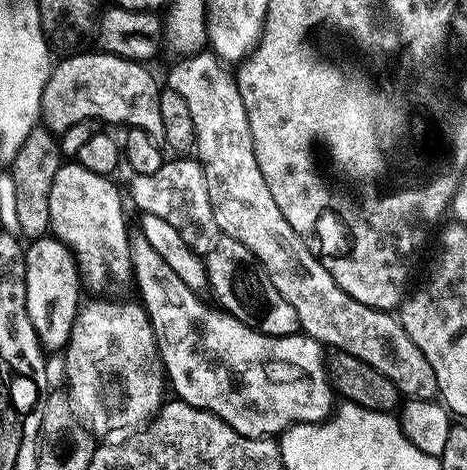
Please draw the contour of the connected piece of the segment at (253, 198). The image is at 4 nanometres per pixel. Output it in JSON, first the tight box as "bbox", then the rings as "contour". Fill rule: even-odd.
{"bbox":[166,49,440,400],"contour":[[[205,49],[197,51],[195,55],[183,56],[172,67],[172,72],[166,80],[167,86],[174,89],[174,93],[186,97],[186,105],[190,105],[190,117],[194,117],[194,133],[196,134],[196,150],[195,158],[199,160],[201,169],[205,173],[207,192],[210,195],[210,206],[217,221],[218,229],[221,235],[229,235],[234,237],[234,241],[242,241],[242,245],[246,245],[246,249],[250,249],[250,253],[254,253],[254,257],[260,262],[260,266],[270,277],[270,281],[274,285],[274,289],[278,289],[278,293],[282,293],[282,297],[286,297],[286,301],[290,301],[290,305],[294,305],[294,313],[298,313],[298,321],[300,322],[300,331],[309,335],[312,339],[317,339],[325,348],[332,347],[336,351],[345,351],[354,357],[358,357],[362,361],[366,361],[370,365],[374,365],[374,369],[378,369],[378,373],[382,373],[382,377],[390,377],[390,381],[395,385],[397,392],[401,396],[408,399],[431,399],[435,400],[440,394],[438,389],[438,377],[434,377],[434,369],[430,369],[430,361],[426,361],[426,357],[422,353],[422,349],[418,349],[418,345],[414,345],[414,341],[410,341],[410,337],[406,333],[406,329],[399,321],[395,314],[379,311],[370,305],[362,305],[362,301],[354,301],[354,297],[350,297],[340,288],[334,281],[334,277],[330,277],[330,273],[326,273],[326,269],[322,269],[322,265],[314,257],[314,253],[310,253],[310,249],[306,249],[306,245],[302,241],[302,237],[298,237],[298,233],[294,233],[294,229],[290,229],[290,221],[286,221],[286,217],[282,217],[282,209],[278,209],[274,197],[270,194],[270,189],[266,185],[266,177],[262,177],[262,169],[258,169],[258,161],[254,157],[254,141],[250,137],[250,121],[246,121],[246,105],[242,105],[242,93],[238,93],[238,85],[236,84],[235,74],[220,60],[211,50]]]}

